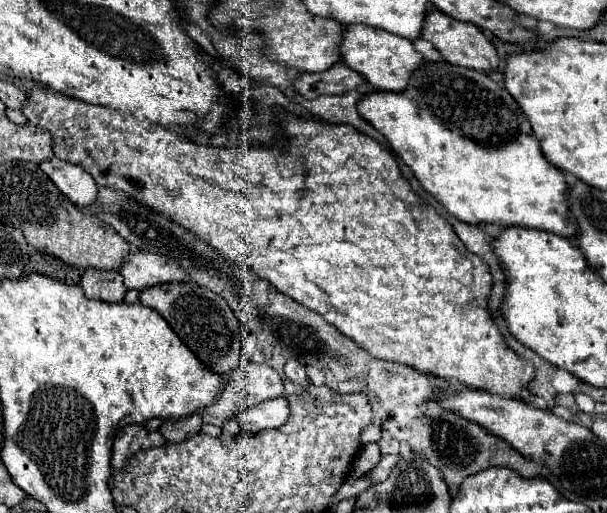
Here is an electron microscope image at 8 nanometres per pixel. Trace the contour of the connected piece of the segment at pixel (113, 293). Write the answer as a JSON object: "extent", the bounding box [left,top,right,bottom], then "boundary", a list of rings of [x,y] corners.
{"extent":[81,268,127,302],"boundary":[[[87,268],[81,278],[81,288],[87,298],[103,302],[123,302],[127,288],[119,272]]]}

